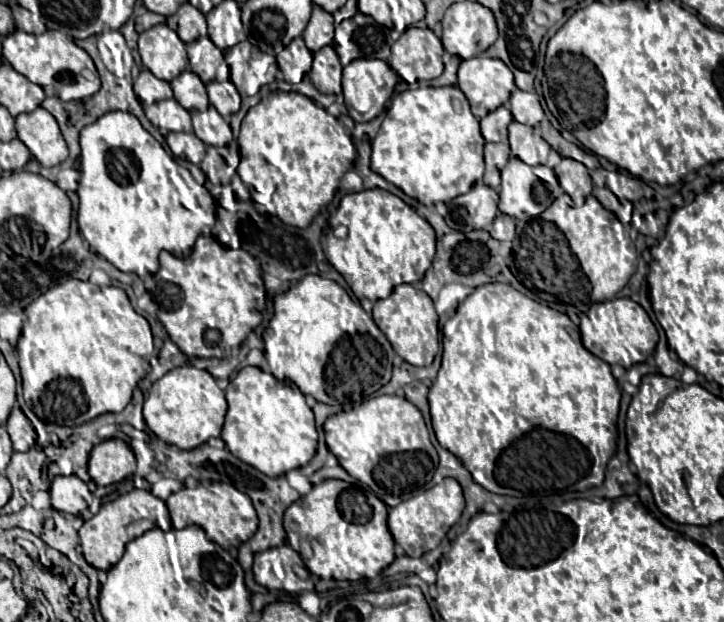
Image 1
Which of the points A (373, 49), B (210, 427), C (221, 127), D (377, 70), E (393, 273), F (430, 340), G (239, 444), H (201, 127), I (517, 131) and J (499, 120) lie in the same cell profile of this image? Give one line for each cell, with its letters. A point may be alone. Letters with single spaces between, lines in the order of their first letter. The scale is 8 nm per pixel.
A
B
C H
D
E
F
G
I
J

